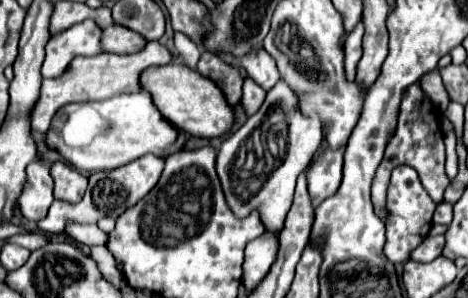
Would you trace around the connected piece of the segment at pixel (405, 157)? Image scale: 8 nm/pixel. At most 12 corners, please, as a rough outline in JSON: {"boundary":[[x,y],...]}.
{"boundary":[[421,83],[403,91],[397,131],[371,185],[387,223],[387,187],[397,165],[415,167],[435,203],[449,185],[445,145]]}

